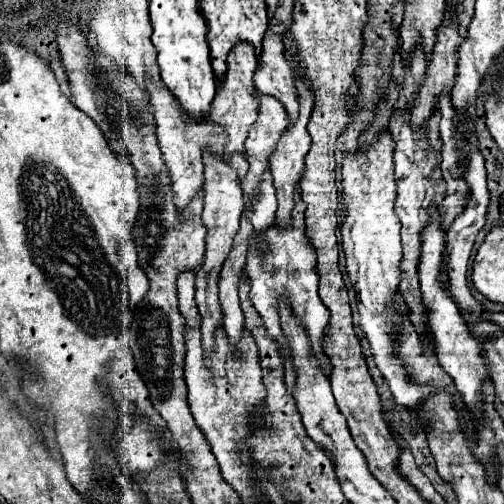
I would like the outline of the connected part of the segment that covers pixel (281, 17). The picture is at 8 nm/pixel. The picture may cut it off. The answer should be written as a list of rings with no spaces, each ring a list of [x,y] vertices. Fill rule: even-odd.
[[[286,5],[284,9],[278,9],[274,13],[274,19],[272,19],[272,25],[268,27],[266,35],[264,35],[264,43],[262,43],[262,57],[260,57],[260,63],[258,63],[258,69],[254,73],[254,83],[258,87],[260,93],[264,95],[272,95],[276,97],[280,103],[284,103],[286,111],[288,113],[290,124],[289,127],[295,124],[298,118],[299,103],[298,95],[296,95],[296,81],[292,77],[292,67],[286,59],[286,47],[284,47],[284,35],[286,31],[292,27],[292,5]]]

